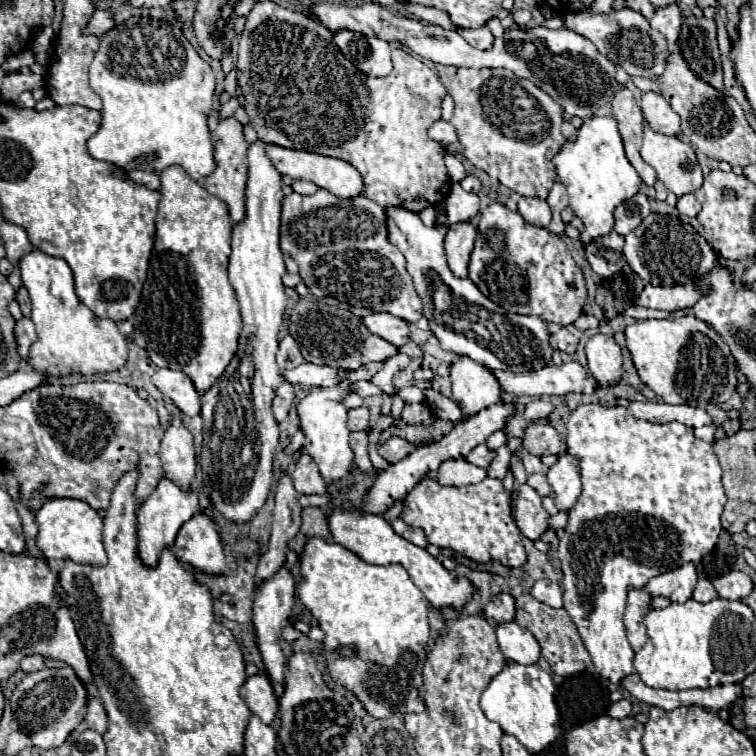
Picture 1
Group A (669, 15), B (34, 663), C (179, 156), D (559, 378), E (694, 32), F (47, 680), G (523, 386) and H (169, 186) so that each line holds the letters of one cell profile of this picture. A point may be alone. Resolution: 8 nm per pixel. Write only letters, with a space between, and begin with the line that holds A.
A
B
C
D G
E
F
H

